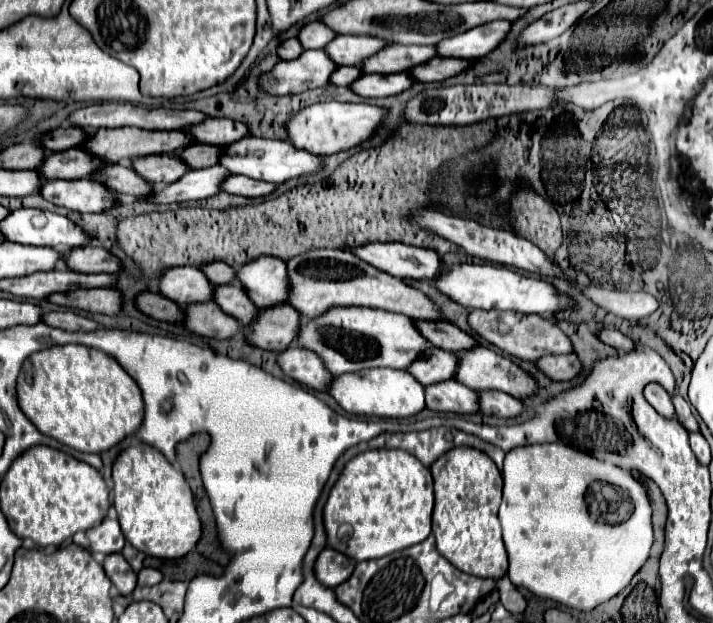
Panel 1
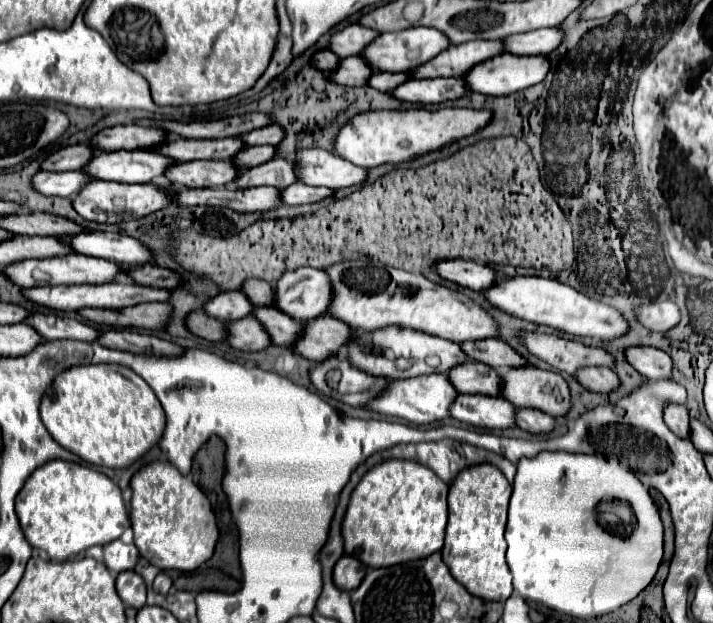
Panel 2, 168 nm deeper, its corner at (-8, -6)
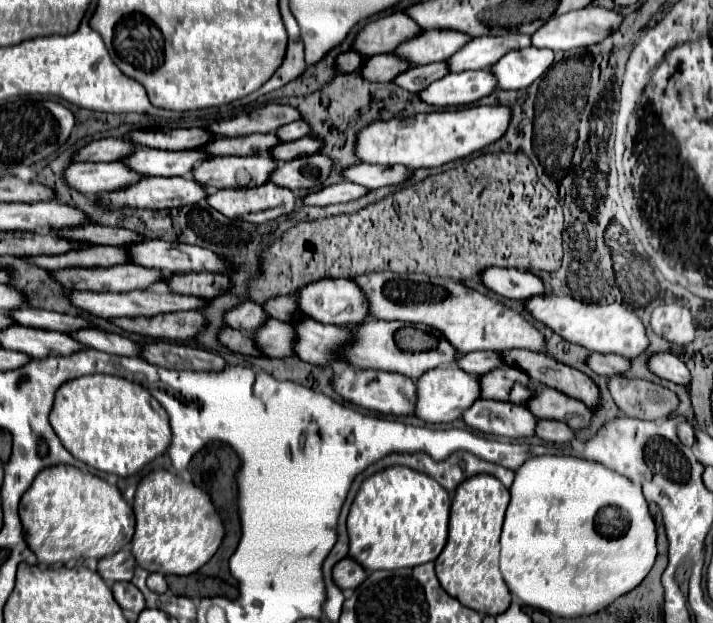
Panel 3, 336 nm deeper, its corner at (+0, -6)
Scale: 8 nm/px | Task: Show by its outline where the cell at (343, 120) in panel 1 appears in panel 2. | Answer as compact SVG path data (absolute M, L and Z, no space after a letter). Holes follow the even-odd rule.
M425 108L413 110L369 110L357 114L341 128L335 140L335 154L363 168L375 168L381 164L401 164L415 160L423 154L441 150L461 138L473 136L477 130L485 128L493 118L491 110L471 110L471 108L441 108L429 112Z

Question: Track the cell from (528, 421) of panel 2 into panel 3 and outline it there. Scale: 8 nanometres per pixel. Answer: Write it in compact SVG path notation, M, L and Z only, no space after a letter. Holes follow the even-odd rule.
M537 420L535 436L539 436L541 440L547 440L547 442L567 442L573 436L573 432L563 422L557 422L557 420Z

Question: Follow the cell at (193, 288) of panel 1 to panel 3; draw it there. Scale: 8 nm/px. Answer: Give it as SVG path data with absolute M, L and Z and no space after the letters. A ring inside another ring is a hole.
M251 300L241 302L239 306L227 310L223 316L227 326L231 326L235 330L245 330L249 334L253 334L255 328L259 328L265 318L267 318L267 314L263 312L263 308Z

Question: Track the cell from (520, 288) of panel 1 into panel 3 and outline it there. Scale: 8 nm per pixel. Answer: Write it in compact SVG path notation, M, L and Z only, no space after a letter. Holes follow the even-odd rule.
M549 292L543 296L531 296L527 300L521 300L521 304L537 322L545 324L561 338L587 348L589 352L601 352L601 354L615 352L625 358L635 358L649 344L645 328L643 328L641 320L635 316L635 312L629 308L623 308L617 302L605 304L605 306L585 304L579 300L573 300L571 296L557 296L557 294Z

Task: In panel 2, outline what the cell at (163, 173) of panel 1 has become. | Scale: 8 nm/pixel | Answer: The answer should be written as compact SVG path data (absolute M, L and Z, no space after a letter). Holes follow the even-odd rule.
M195 160L181 162L167 170L165 178L173 184L181 184L187 188L221 188L237 180L239 168L233 168L229 162L217 160Z

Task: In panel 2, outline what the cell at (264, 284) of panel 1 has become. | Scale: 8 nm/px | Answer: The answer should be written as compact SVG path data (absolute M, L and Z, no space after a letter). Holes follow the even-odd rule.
M299 268L297 272L287 272L275 286L277 302L275 306L295 320L311 322L319 316L325 316L333 286L325 270L317 268Z

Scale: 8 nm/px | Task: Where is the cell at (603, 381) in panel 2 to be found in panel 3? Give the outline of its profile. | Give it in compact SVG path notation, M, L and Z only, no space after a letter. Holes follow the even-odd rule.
M609 376L607 390L619 410L641 420L657 420L669 416L677 406L677 396L663 386L625 376ZM657 392L657 402L655 402Z

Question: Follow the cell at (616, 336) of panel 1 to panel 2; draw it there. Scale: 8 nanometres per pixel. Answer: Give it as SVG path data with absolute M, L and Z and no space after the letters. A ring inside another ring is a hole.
M651 346L629 348L627 350L627 360L637 372L641 372L649 380L671 378L673 360L667 352L663 352L659 348L651 348Z

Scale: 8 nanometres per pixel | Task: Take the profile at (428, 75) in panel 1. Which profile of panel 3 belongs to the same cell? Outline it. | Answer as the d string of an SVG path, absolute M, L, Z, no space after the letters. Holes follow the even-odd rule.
M523 48L507 52L497 64L489 70L497 78L497 90L521 90L529 88L553 62L551 50Z

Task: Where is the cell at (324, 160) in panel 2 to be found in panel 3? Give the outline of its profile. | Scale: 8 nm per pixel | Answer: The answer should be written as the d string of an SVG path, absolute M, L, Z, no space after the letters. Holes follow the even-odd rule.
M353 164L341 170L343 180L361 184L369 190L381 188L381 186L393 186L409 178L409 168L397 168L397 166L377 166L377 164Z

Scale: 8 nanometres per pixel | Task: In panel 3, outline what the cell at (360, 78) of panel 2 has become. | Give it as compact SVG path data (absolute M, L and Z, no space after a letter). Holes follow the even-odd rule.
M379 54L379 56L367 58L363 62L363 66L359 68L359 72L369 82L391 82L393 76L399 76L407 68L409 66L397 56L393 56L393 54Z

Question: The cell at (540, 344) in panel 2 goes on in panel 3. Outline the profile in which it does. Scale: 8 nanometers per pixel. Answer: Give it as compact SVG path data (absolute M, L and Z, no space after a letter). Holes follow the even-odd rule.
M589 354L587 356L587 366L601 376L613 376L613 374L623 374L629 370L629 360L619 354Z

